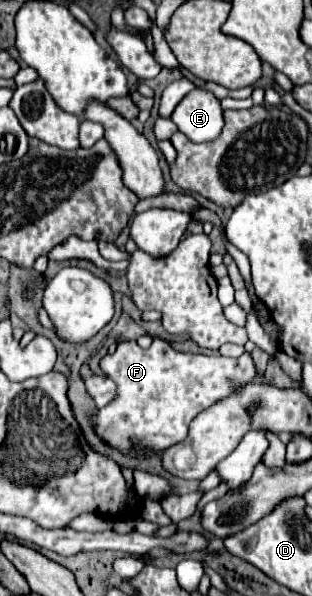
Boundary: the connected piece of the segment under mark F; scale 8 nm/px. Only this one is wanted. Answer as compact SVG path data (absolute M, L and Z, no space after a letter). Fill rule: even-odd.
M159 336L143 350L137 342L121 342L113 354L101 358L103 372L115 380L117 398L93 414L95 434L109 446L123 454L161 452L187 436L191 420L215 402L231 396L243 384L253 382L255 364L245 352L241 358L209 356L209 354L183 354L171 348Z

